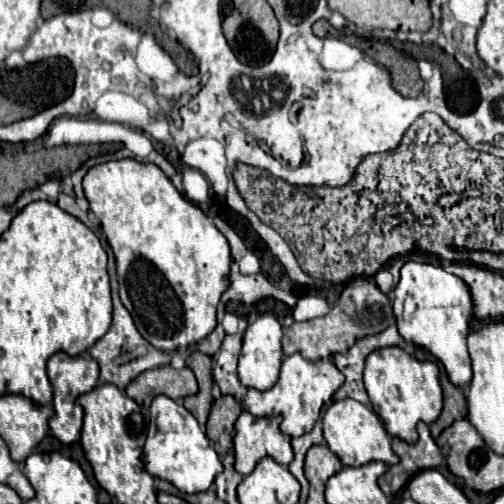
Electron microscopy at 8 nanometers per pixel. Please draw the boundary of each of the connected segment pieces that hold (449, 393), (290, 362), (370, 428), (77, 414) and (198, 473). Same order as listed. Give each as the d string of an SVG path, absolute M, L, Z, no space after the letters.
M444 371L440 373L440 383L442 383L442 389L444 389L444 409L442 409L440 417L430 425L430 431L432 431L434 437L438 433L442 433L446 427L450 427L456 419L466 417L466 399L464 399L462 389L452 385Z
M300 353L288 355L282 361L282 371L278 383L268 391L248 389L244 397L244 407L256 415L256 417L270 417L270 415L282 415L280 431L290 437L300 437L308 431L312 431L314 423L320 417L320 409L326 399L330 399L338 387L344 383L344 375L332 361L308 361Z
M354 399L334 401L326 409L322 425L324 425L324 439L328 447L338 455L338 459L344 465L358 467L370 461L384 461L386 465L396 465L400 461L390 447L390 435L386 433L382 419L360 401L354 401Z
M54 353L48 359L48 379L54 387L54 415L50 419L50 431L54 437L58 437L62 443L74 443L80 439L82 429L82 407L76 403L78 395L88 393L98 383L98 363L90 355L78 355L70 357L66 353Z
M158 395L150 405L150 427L144 445L144 467L152 477L170 481L182 493L202 493L206 491L214 477L222 473L222 463L218 453L210 447L206 433L200 429L196 417L166 395Z

